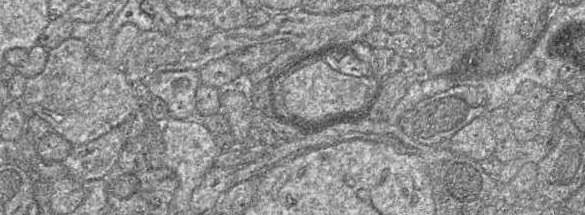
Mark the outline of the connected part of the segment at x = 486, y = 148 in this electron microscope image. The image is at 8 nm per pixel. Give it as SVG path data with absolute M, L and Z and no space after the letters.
M486 115L479 116L450 138L450 150L476 161L493 156L496 139Z

